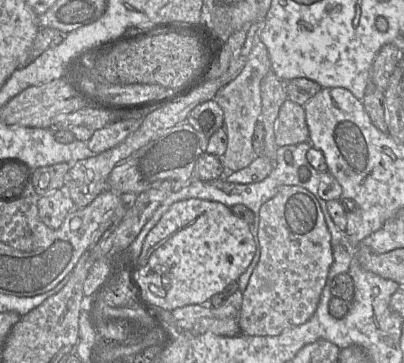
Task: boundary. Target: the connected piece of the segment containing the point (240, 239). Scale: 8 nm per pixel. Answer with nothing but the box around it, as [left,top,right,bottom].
[136,198,257,311]

